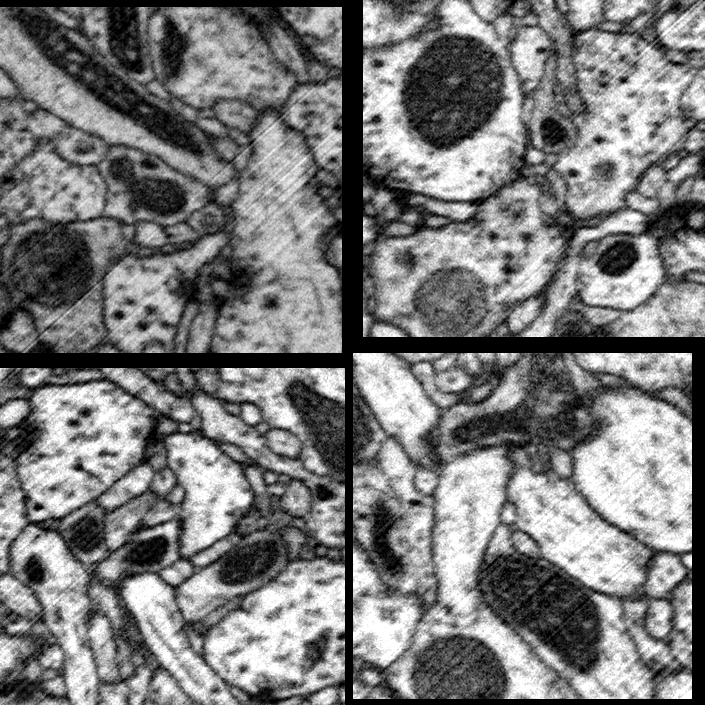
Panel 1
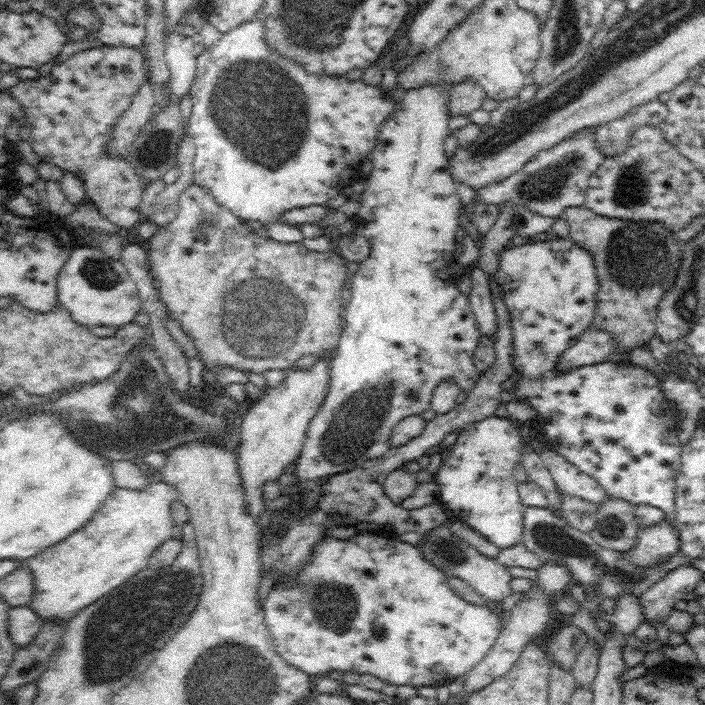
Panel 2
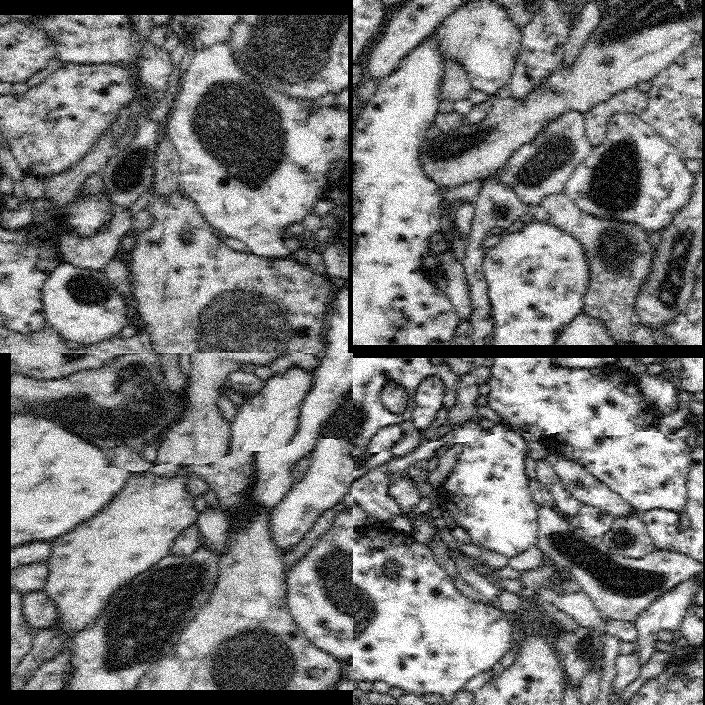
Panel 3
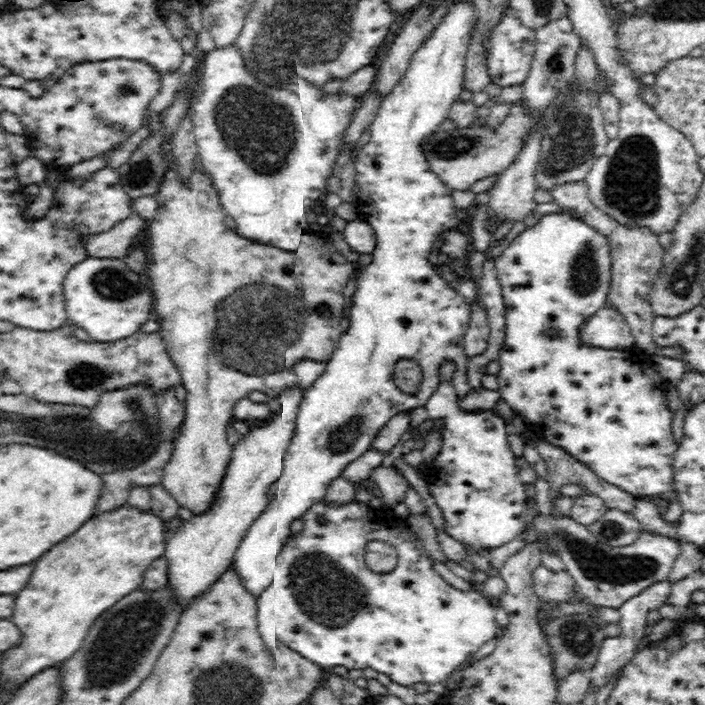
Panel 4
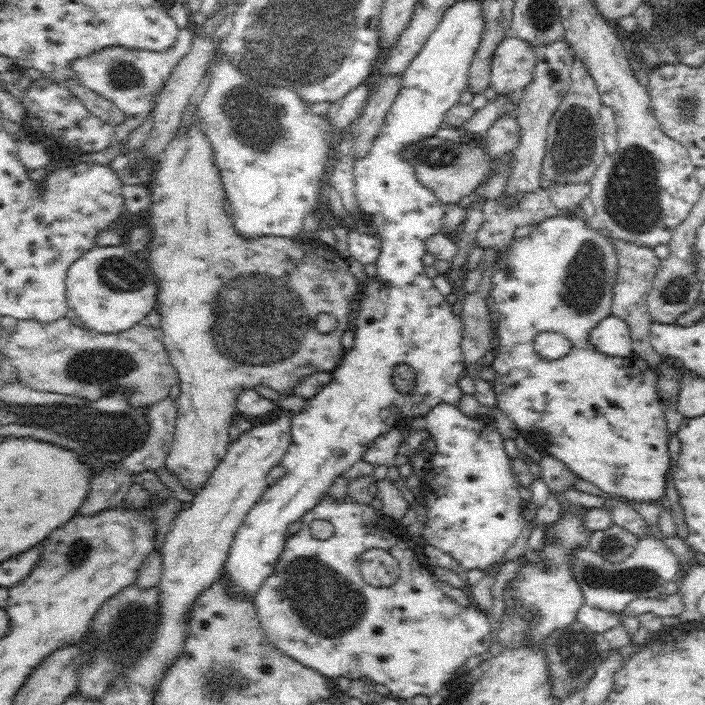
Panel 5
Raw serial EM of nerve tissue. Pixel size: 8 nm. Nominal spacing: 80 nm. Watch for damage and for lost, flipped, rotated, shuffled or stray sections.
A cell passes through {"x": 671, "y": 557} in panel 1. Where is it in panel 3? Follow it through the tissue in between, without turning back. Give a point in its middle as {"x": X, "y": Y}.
{"x": 26, "y": 579}

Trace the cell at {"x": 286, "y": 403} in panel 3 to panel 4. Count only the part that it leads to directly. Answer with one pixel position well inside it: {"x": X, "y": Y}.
{"x": 201, "y": 552}

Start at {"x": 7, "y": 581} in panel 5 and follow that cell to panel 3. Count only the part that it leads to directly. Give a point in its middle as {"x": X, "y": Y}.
{"x": 35, "y": 552}

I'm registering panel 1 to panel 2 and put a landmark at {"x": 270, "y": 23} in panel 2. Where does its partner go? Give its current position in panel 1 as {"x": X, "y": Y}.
{"x": 444, "y": 7}

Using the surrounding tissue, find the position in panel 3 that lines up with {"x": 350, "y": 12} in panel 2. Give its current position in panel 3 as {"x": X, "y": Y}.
{"x": 332, "y": 27}

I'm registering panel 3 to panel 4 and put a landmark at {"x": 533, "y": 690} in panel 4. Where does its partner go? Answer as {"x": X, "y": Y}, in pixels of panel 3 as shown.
{"x": 544, "y": 704}

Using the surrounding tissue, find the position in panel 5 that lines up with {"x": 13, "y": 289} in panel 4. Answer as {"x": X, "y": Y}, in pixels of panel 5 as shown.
{"x": 13, "y": 279}

